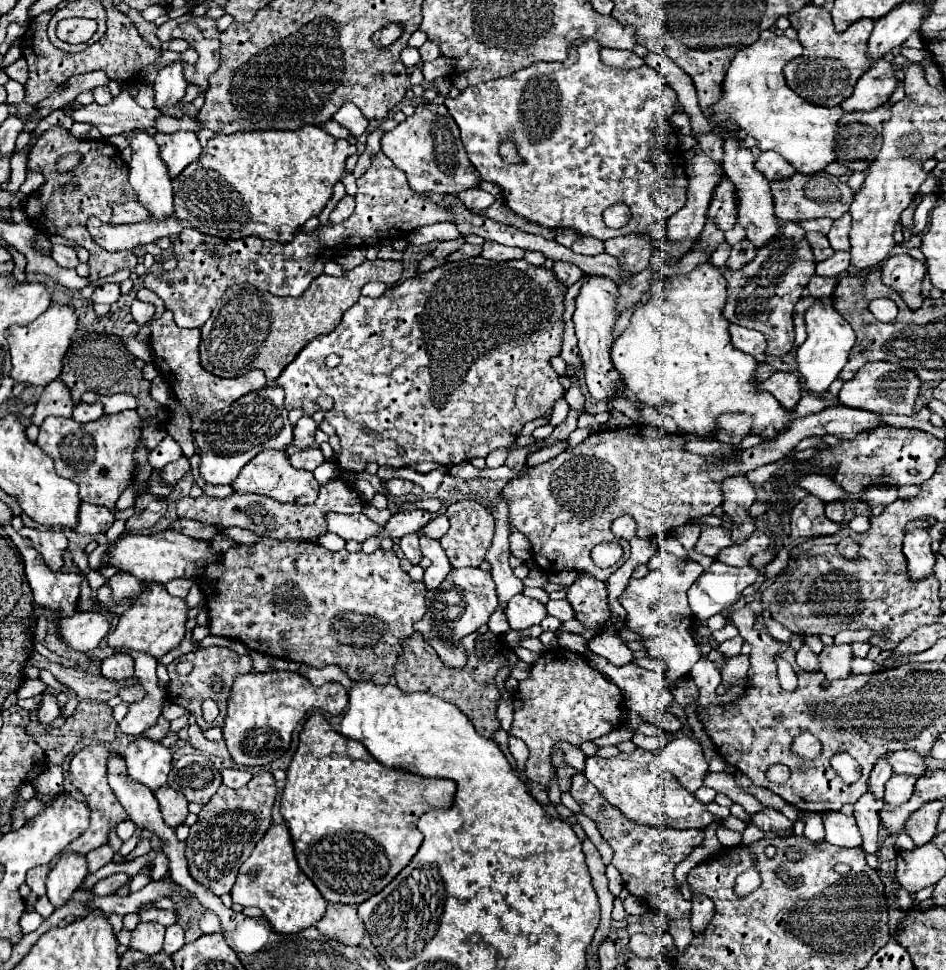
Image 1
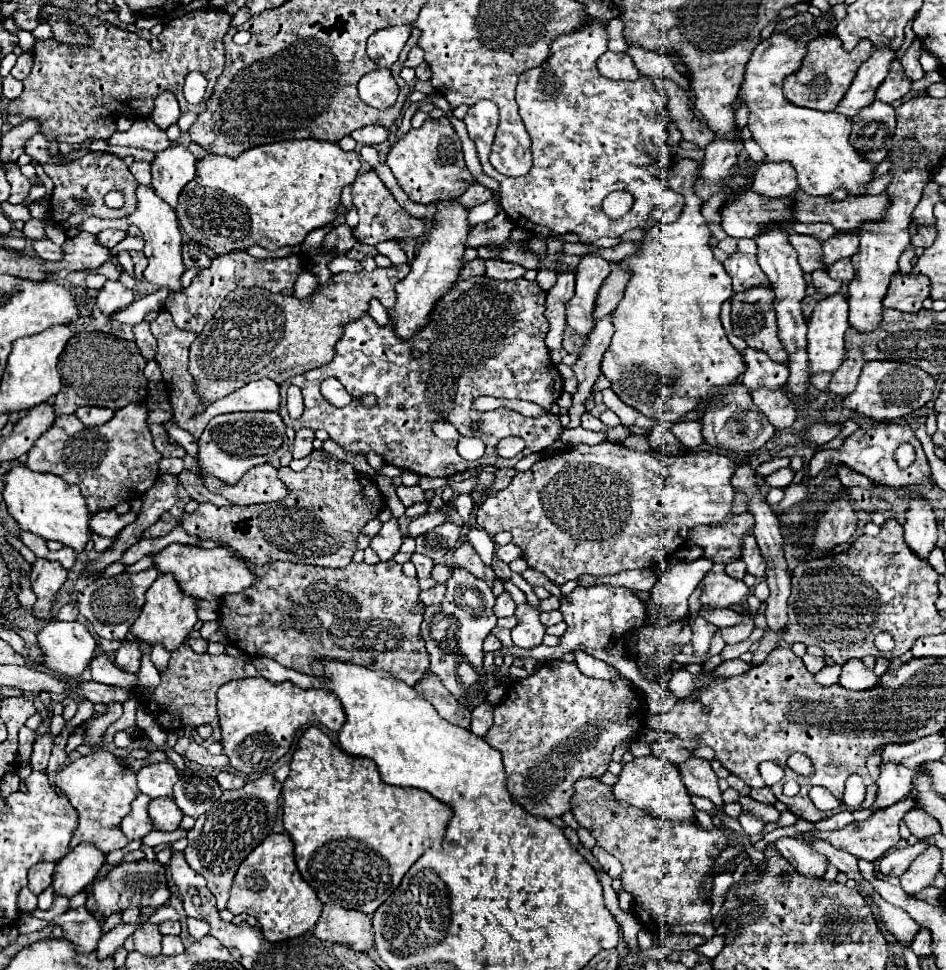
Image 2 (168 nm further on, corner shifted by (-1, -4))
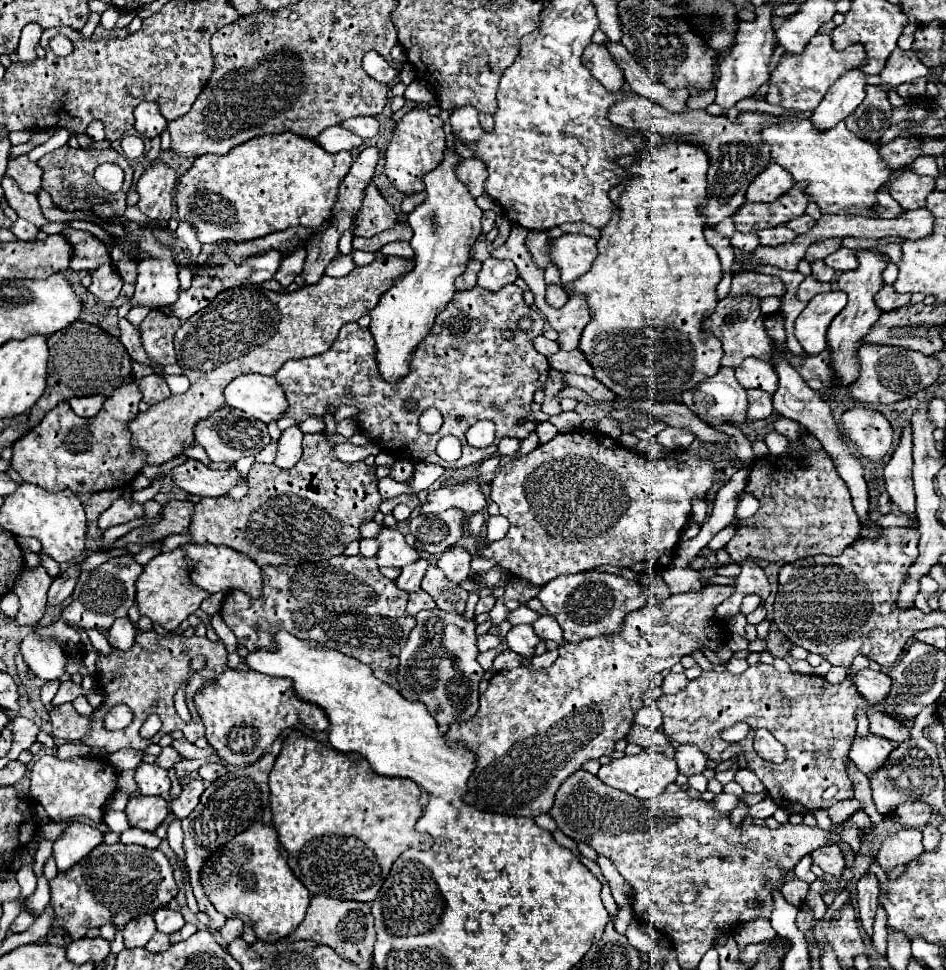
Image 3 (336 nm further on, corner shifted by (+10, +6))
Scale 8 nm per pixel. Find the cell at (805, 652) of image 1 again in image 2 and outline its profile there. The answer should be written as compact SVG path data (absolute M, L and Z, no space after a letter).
M825 666L821 672L815 674L815 680L819 684L837 684L841 676L841 668L839 666Z

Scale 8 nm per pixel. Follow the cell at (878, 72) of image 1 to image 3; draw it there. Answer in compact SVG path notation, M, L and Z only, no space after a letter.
M896 48L896 50L890 54L890 58L886 60L884 70L880 72L882 84L878 84L878 86L888 92L888 90L894 90L896 86L900 86L900 84L904 84L904 82L912 82L912 80L916 80L916 78L922 78L922 76L926 76L928 72L930 72L930 68L924 66L924 64L920 62L920 58L918 58L912 50L904 52L904 50Z

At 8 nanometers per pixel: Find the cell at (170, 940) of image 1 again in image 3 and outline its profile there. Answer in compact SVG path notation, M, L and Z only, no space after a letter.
M156 932L152 936L152 940L146 944L146 950L150 950L150 952L164 952L168 948L170 948L170 938L164 932Z

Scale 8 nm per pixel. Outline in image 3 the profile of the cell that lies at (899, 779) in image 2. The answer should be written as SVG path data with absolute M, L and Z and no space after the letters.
M868 734L866 738L856 736L850 748L850 760L862 774L872 776L872 772L876 772L876 768L882 768L884 760L888 760L892 748L894 746L880 736L874 734Z

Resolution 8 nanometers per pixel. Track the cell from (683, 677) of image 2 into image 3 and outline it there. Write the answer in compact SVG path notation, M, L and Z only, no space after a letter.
M668 672L664 682L662 682L662 692L664 694L674 694L674 692L680 692L684 686L688 684L688 678L686 674L674 674L674 672Z

